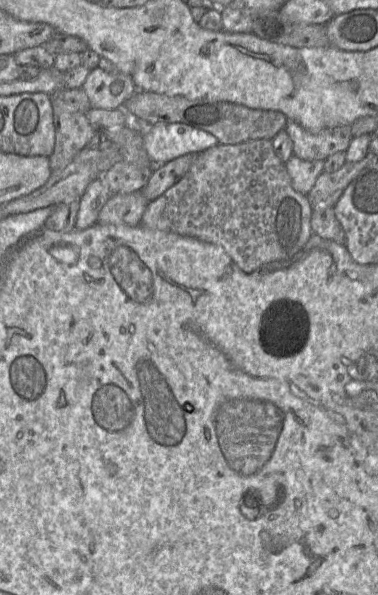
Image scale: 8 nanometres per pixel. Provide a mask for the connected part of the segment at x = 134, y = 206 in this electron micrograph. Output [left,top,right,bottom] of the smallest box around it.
[99,192,149,226]

